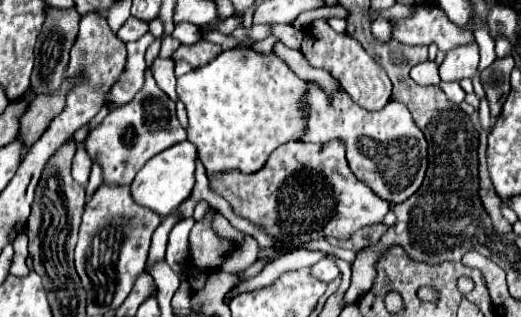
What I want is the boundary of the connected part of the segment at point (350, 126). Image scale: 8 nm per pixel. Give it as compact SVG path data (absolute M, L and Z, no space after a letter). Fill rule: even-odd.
M307 81L303 103L307 104L308 110L307 131L299 141L326 143L335 137L343 139L353 175L391 205L409 199L421 187L427 171L427 141L403 103L389 101L385 109L371 113L355 105L339 83L335 91L327 95L327 91L315 81Z

